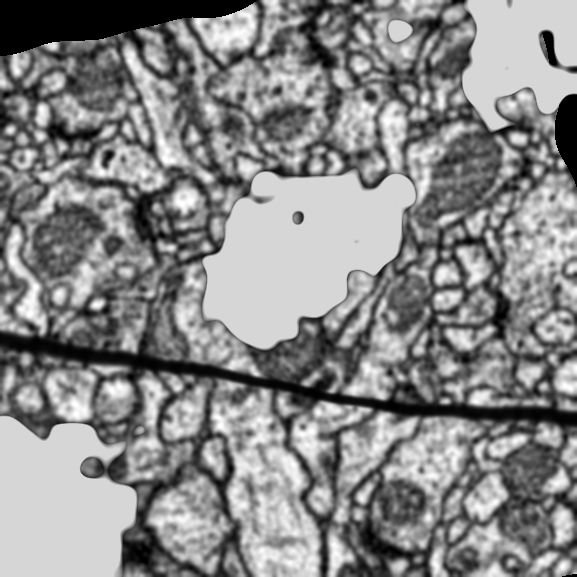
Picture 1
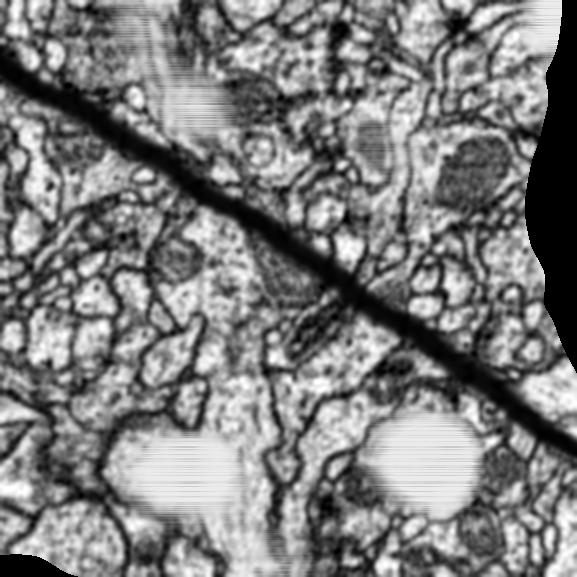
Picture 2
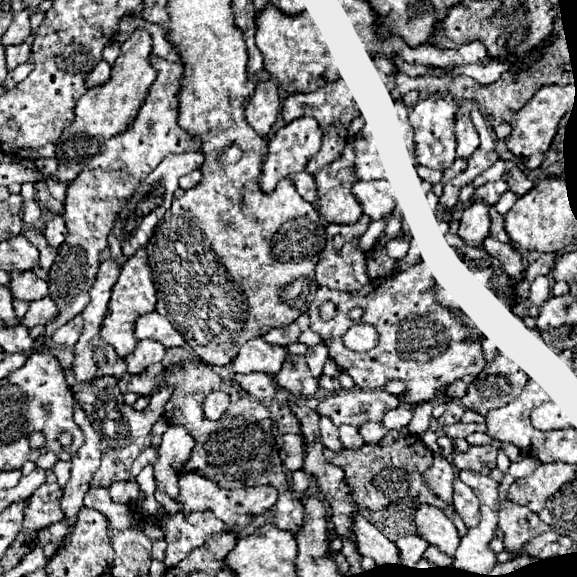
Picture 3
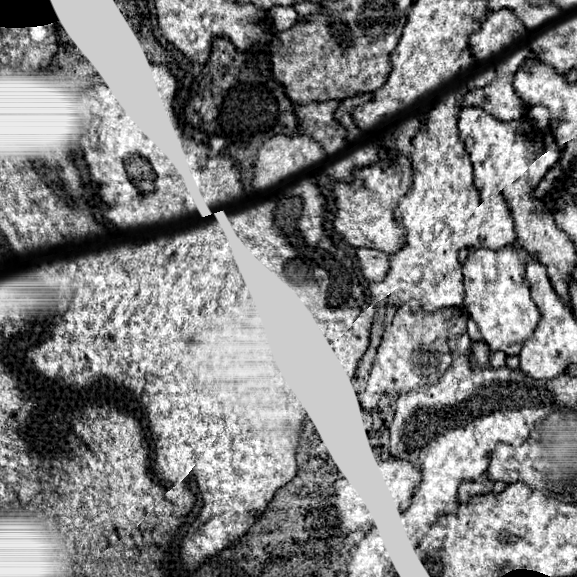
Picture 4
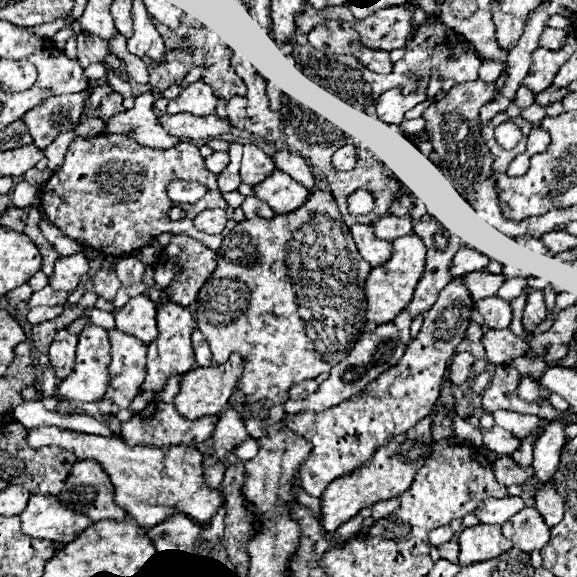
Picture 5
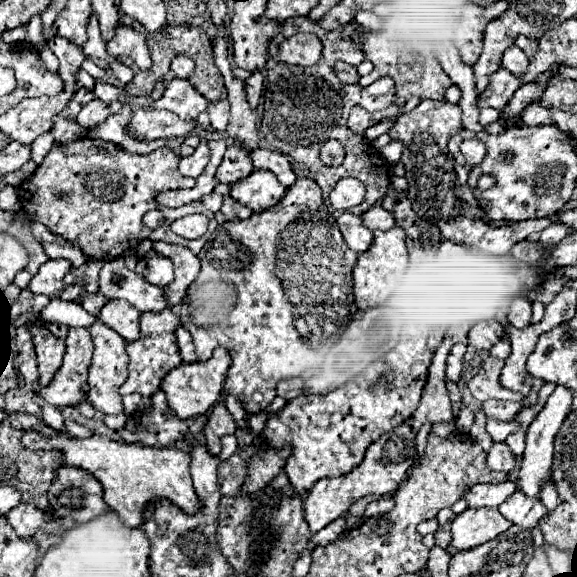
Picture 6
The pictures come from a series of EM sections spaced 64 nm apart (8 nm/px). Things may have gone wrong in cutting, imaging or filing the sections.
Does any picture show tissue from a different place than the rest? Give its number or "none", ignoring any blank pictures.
4

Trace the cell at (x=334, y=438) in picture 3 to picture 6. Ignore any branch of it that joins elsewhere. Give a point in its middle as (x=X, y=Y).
(x=219, y=112)

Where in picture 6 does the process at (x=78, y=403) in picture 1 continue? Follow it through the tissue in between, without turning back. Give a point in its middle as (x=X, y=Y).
(x=71, y=385)

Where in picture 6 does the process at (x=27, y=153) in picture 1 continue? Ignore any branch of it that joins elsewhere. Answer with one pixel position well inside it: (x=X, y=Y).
(x=94, y=113)

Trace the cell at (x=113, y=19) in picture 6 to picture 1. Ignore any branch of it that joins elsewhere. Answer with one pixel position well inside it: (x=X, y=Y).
(x=19, y=58)

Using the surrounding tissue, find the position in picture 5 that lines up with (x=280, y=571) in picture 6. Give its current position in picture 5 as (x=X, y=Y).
(x=289, y=571)

